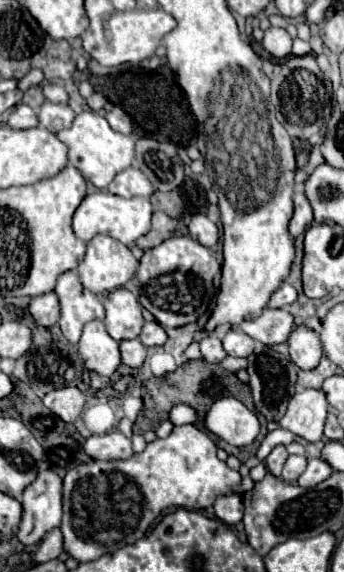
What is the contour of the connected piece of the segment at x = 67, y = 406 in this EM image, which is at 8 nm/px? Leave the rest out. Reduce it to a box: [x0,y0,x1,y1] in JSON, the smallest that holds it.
[42,387,86,423]

